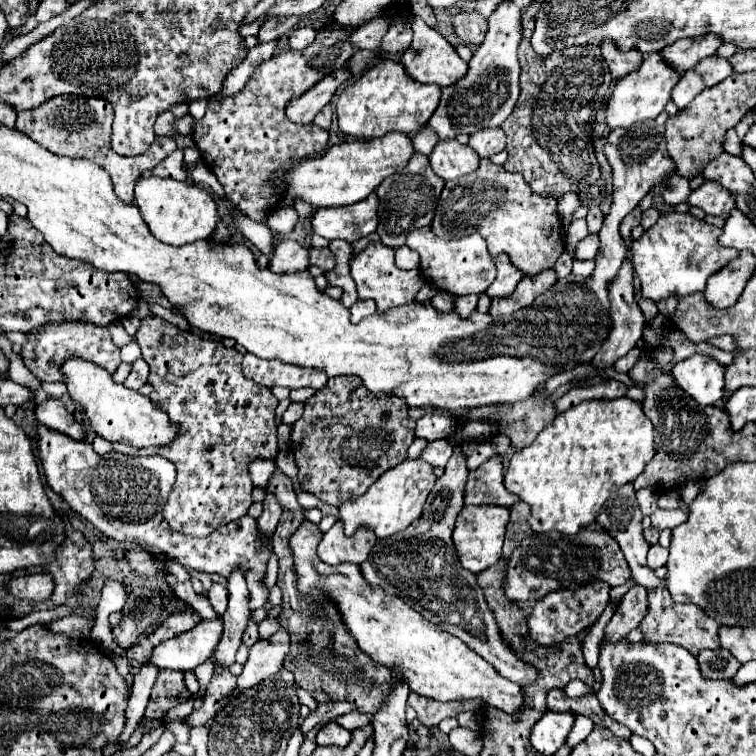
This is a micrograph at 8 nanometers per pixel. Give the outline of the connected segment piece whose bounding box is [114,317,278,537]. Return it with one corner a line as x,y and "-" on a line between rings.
150,317
144,319
134,341
142,349
142,359
150,365
148,383
154,387
150,399
168,413
168,417
180,425
180,435
168,447
146,447
134,449
130,445
114,443
114,451
128,455
160,455
176,465
180,471
180,483
172,487
168,501
164,505
164,521
172,531
190,535
190,537
208,537
218,527
232,523
246,515
252,505
252,481
248,475
248,463
254,459
274,459
278,453
276,445
276,421
274,409
278,399
270,393
270,389
246,379
242,375
242,353
234,347
228,349
220,341
204,339
196,333
176,329
164,319

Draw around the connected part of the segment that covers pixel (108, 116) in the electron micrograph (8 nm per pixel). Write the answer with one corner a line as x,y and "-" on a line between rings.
62,95
56,99
48,99
38,109
22,111
18,113
16,129
34,139
40,147
46,151
58,155
58,157
74,157
74,159
90,159
102,169
108,171
114,183
114,191
120,201
132,203
134,201
134,185
140,179
142,171
154,169
162,159
166,159
172,151
176,151
176,141
170,137
156,137
154,145
140,157
122,157
118,155
112,145
112,121
114,121
114,109
106,99
98,97
78,97
78,95

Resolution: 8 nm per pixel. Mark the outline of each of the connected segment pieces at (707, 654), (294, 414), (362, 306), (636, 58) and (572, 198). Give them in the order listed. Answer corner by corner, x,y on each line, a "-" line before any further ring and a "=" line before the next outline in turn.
722,647
718,651
704,649
698,653
696,659
698,659
698,667
706,679
732,679
740,667
740,663
734,659
734,655
=
290,403
288,411
282,415
282,423
292,425
294,421
298,421
298,419
300,419
300,415
302,415
302,409
304,409
304,405
302,405
302,403
=
356,301
350,307
350,321
358,323
358,321
362,321
364,317
368,317
372,313
376,313
376,303
374,301
=
606,41
606,43
602,43
602,57
610,69
612,79
618,81
618,79
630,75
632,71
636,71
640,67
644,55
636,49
622,53
622,51
618,51
618,47
614,47
612,41
=
574,193
562,195
562,197
558,199
558,215
560,215
560,219
562,219
564,225
570,223
574,211
576,211
580,205
582,205
582,201
580,201
580,197
574,195

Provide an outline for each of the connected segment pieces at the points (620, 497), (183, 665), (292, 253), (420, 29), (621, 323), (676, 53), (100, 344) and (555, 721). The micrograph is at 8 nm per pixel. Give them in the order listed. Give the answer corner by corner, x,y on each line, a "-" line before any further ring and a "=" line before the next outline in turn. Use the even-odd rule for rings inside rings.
626,483
614,495
610,495
610,499
606,501
606,507
602,507
602,511
598,513
598,519
596,521
618,541
618,545
620,545
620,549
626,555
626,561
630,565
634,583
640,583
640,585
644,585
648,589
654,589
654,587
658,587
658,585
664,583
662,579
654,577
654,571
646,565
646,553
648,553
648,547
650,545
642,537
642,511
638,507
636,491
634,491
632,483
=
204,619
192,631
186,631
174,639
162,641
158,647
152,649
148,663
162,669
178,669
178,671
192,671
200,663
204,663
212,649
218,645
222,635
222,619
=
284,239
274,247
274,253
270,259
270,269
274,273
298,273
298,271
304,271
306,267
310,267
308,249
298,241
=
416,15
410,17
410,23
412,23
414,39
412,39
412,45
404,51
404,55
400,59
400,63
404,65
408,77
412,77
418,83
434,83
434,85
440,85
440,87
448,87
448,85
454,85
460,77
466,75
468,63
458,57
456,49
438,31
428,27
=
626,259
618,271
618,275
614,277
614,283
610,283
610,319
612,319
612,329
610,329
610,335
606,337
606,343
604,347
594,355
592,363
598,367
598,369
604,369
604,367
612,367
614,361
622,355
626,355
636,343
638,339
642,337
642,329
644,329
644,315
638,307
638,303
634,301
634,287
632,287
632,279
634,279
634,271
632,271
632,263
630,259
=
702,35
692,39
678,39
676,43
668,45
660,51
660,55
670,63
678,73
692,69
700,59
710,57
716,53
716,49
722,45
722,41
714,35
=
62,321
58,325
46,325
42,329
34,329
26,333
26,341
22,345
20,357
24,365
30,369
30,373
40,379
40,381
60,381
62,383
62,373
60,373
60,363
66,363
66,359
78,357
92,361
94,365
114,373
118,365
122,363
120,359
120,349
112,343
110,333
106,327
96,327
92,323
82,323
82,321
=
546,711
532,729
530,735
532,747
542,755
554,755
566,743
566,737
572,727
574,727
574,713

